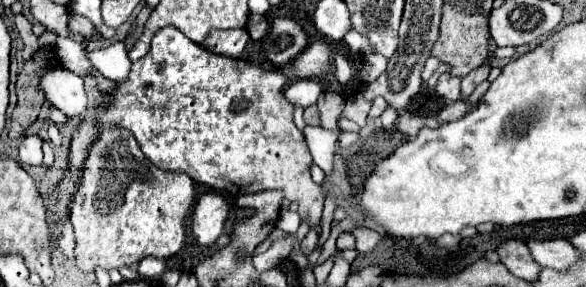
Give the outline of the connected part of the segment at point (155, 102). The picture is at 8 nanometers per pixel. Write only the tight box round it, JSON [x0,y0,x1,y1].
[51,27,325,229]

